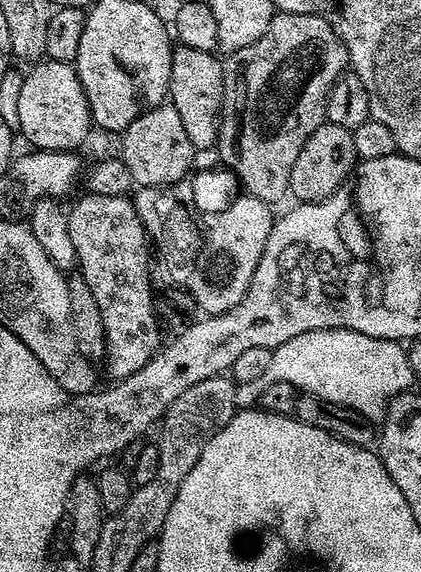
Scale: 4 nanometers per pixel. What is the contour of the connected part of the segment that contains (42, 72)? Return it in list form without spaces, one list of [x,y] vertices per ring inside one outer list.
[[[41,60],[34,66],[37,67],[22,80],[17,90],[16,129],[20,137],[22,134],[30,142],[30,147],[38,150],[76,151],[81,148],[77,146],[88,140],[91,131],[87,96],[83,92],[76,65]]]

